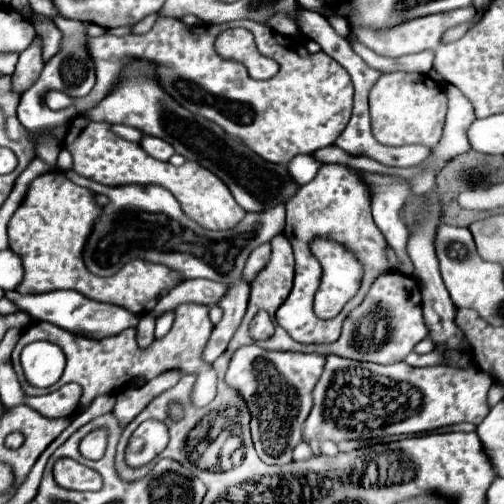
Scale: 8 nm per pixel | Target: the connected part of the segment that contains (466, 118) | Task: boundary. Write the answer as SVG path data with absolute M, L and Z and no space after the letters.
M448 85L444 87L448 95L448 115L446 115L446 125L444 125L444 135L432 151L438 155L438 165L442 167L446 161L452 159L452 155L460 155L470 149L468 139L466 139L466 127L474 121L474 111L470 101L454 87Z

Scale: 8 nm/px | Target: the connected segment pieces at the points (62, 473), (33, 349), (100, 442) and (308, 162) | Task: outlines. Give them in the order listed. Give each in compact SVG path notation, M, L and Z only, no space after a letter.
M70 458L56 461L53 475L58 485L69 490L98 491L102 487L102 475Z
M36 341L22 349L24 377L32 387L52 387L64 373L66 357L62 349L48 341Z
M102 429L92 431L80 443L80 453L86 459L100 459L104 455L104 449L106 449L106 431L102 431Z
M298 155L286 167L288 167L288 173L294 179L294 183L298 187L302 187L302 185L306 185L306 183L310 183L314 179L320 165L322 163L318 163L312 155Z

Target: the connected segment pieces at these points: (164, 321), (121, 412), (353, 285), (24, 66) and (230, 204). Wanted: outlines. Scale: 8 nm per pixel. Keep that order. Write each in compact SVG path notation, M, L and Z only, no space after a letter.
M174 311L162 313L162 315L156 319L156 337L158 337L158 339L164 337L164 335L170 331L172 323L174 323Z
M168 371L152 381L148 381L144 387L128 387L124 389L120 395L116 395L116 405L114 405L114 417L118 419L120 427L126 429L126 425L152 401L156 399L160 393L168 391L170 387L174 387L178 383L178 379L182 377L180 371Z
M316 237L310 243L310 249L322 265L322 283L320 283L320 289L316 293L314 309L316 309L316 315L320 319L332 319L358 293L360 283L362 283L362 275L364 275L364 265L358 261L358 257L348 247L336 243L336 241L330 241L326 237Z
M36 39L34 45L30 45L26 51L20 53L16 71L12 75L12 89L16 93L24 93L30 85L34 85L34 81L38 79L38 75L42 73L44 67L44 59L42 59L42 49L40 49L40 41Z
M76 119L76 125L72 125L72 129L68 129L64 147L72 153L74 171L78 171L78 175L98 181L102 185L110 185L110 187L128 185L128 183L164 185L168 191L174 193L174 197L182 205L184 215L196 223L202 223L204 229L214 229L214 231L232 229L246 215L244 209L234 201L230 189L212 171L198 165L196 161L186 161L180 167L156 161L156 159L148 157L138 143L132 143L132 141L126 141L126 139L114 135L110 131L108 123L90 121L90 123L78 127L78 119Z

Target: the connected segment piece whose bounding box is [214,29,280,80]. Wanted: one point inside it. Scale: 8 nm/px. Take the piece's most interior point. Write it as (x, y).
(237, 45)

